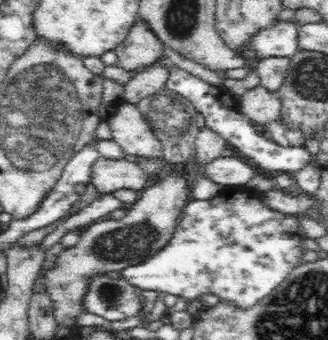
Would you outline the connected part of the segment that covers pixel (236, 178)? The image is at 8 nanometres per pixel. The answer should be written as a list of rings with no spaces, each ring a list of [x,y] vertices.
[[[220,155],[211,160],[204,171],[211,182],[220,184],[223,189],[229,185],[246,185],[255,176],[252,164],[236,155],[228,157]]]

